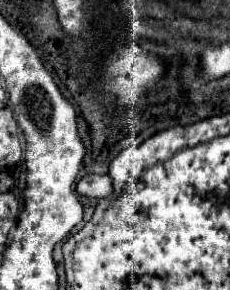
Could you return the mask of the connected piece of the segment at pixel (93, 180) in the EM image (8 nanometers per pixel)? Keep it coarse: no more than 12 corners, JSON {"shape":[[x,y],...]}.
{"shape":[[84,175],[76,191],[86,197],[102,199],[110,195],[108,175]]}

